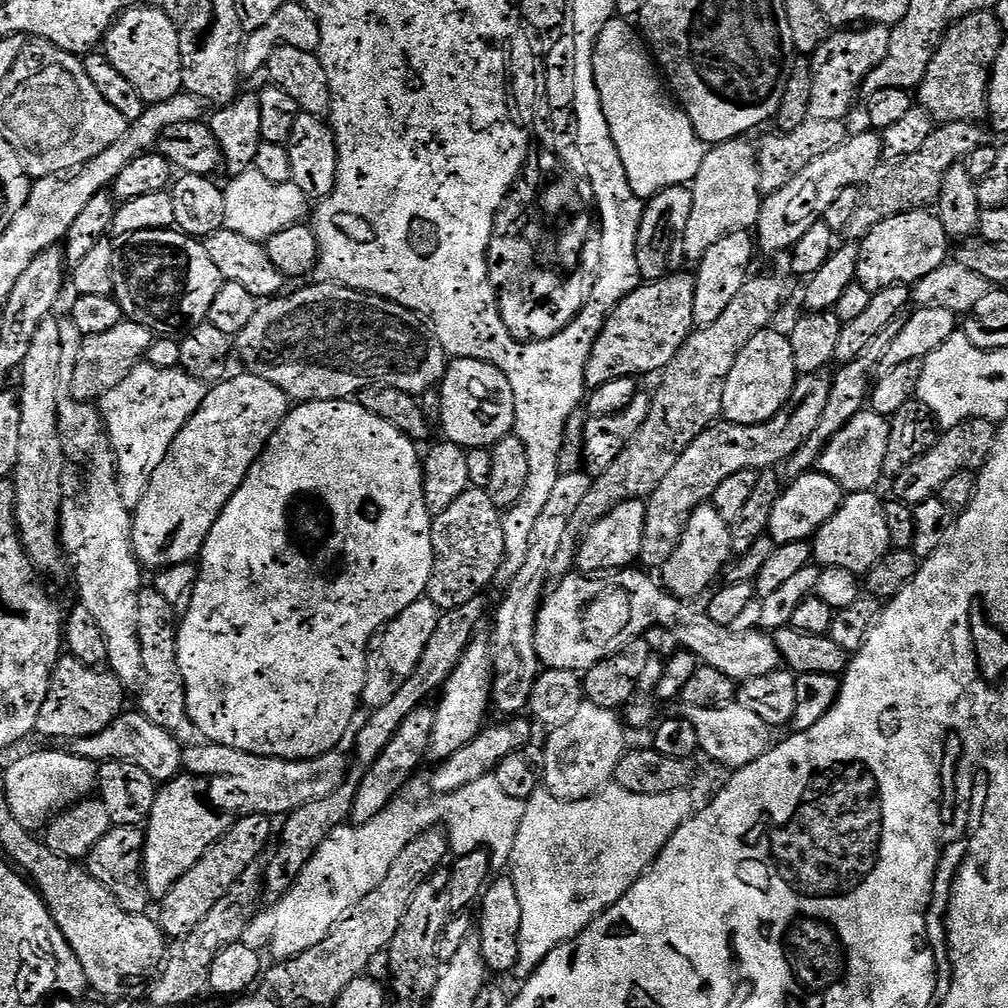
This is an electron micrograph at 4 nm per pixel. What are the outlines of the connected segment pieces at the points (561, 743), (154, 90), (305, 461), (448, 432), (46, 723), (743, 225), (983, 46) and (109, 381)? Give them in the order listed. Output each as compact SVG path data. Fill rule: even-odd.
M585 702L565 724L547 733L548 741L542 744L543 791L559 800L585 800L615 777L618 762L626 751L625 725L620 725L616 715L613 709Z
M128 8L117 18L112 29L102 41L103 55L108 61L138 90L138 94L148 104L166 102L170 98L181 95L182 92L182 62L179 58L179 32L177 21L172 21L167 11L163 8Z
M352 398L347 400L309 400L297 403L289 411L287 418L278 426L275 434L268 439L262 454L256 459L254 466L250 466L242 486L238 486L238 490L230 498L230 502L226 502L226 506L221 510L220 516L214 522L214 526L206 538L204 549L200 551L198 557L196 582L192 585L191 593L186 600L188 609L182 612L182 619L179 621L176 630L178 666L180 667L180 678L184 682L184 697L185 705L188 708L188 719L194 725L194 728L197 728L204 735L204 738L207 738L211 743L221 744L222 746L234 746L234 750L246 750L250 754L258 754L259 756L273 756L283 760L305 760L306 758L321 756L323 752L333 751L339 745L336 743L347 734L348 727L350 727L350 732L350 729L353 727L352 719L356 716L356 704L358 708L358 705L361 703L360 695L364 689L366 666L368 665L368 646L372 637L381 631L385 624L389 624L399 612L406 610L406 606L410 606L410 602L421 599L428 591L429 576L432 573L433 566L432 521L434 516L433 513L428 511L428 507L424 502L422 456L419 451L416 453L416 448L417 445L408 436L400 433L394 426L390 426L390 422L386 422L386 418L378 418L378 414L370 414L370 410L366 410Z
M456 358L447 365L444 377L440 379L438 393L440 392L440 428L443 439L457 444L465 450L470 448L491 449L504 436L509 435L516 426L516 411L514 410L514 390L510 390L510 382L506 374L493 364L485 360L474 358Z
M67 654L61 655L52 671L46 702L42 702L42 710L38 710L35 735L67 742L96 734L98 730L110 726L110 722L125 711L124 695L125 686L112 671L83 664L78 658Z
M744 138L728 140L705 151L698 174L690 185L692 205L690 222L686 222L684 231L685 261L699 262L718 238L755 229L762 199L760 170L757 151L746 141Z
M985 10L960 17L940 37L926 66L924 77L918 85L919 107L926 109L933 121L940 124L953 124L959 120L968 122L976 118L972 116L983 113L992 63L1005 40L1005 29L1001 28L995 11Z
M127 318L114 326L114 330L106 330L106 334L83 337L84 345L76 356L76 369L72 372L71 399L76 402L92 402L103 397L105 392L114 390L114 386L118 386L118 382L130 375L132 369L147 357L153 339L153 329Z

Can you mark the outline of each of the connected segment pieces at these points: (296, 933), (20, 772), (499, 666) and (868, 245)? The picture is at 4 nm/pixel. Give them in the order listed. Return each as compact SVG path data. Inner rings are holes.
M479 780L445 796L433 795L423 802L412 802L416 804L400 803L389 804L382 814L378 814L378 818L365 824L335 828L320 843L316 853L308 859L306 866L293 882L292 888L275 901L276 909L272 912L272 952L276 955L277 961L289 960L302 954L302 950L310 950L310 946L318 946L318 942L326 938L334 922L342 919L353 906L362 902L362 898L366 898L366 894L370 894L370 890L374 890L374 886L378 886L378 882L382 882L382 878L386 878L394 858L398 858L398 854L406 850L410 841L418 838L429 828L442 829L448 838L448 847L453 857L483 850L492 861L493 873L503 873L509 867L514 850L514 838L522 822L525 801L510 798L510 794L502 794L502 789L496 783Z
M67 750L32 752L14 761L4 772L6 807L18 826L29 830L43 829L57 813L93 795L97 771L97 765L91 760L78 758Z
M580 472L561 473L554 487L546 498L546 503L534 526L531 527L530 542L527 546L526 560L520 570L508 585L505 585L505 594L494 614L492 634L488 636L489 655L492 658L493 681L490 689L490 702L493 709L502 713L502 716L516 716L527 709L528 696L531 692L533 674L537 673L540 663L533 636L536 633L536 614L542 602L544 580L542 572L546 572L554 560L554 555L561 546L562 537L566 532L566 523L574 514L586 493L590 490L593 479Z
M935 211L903 212L894 218L886 218L886 222L878 222L878 226L859 241L856 278L871 293L895 284L912 286L943 266L949 256L950 238L946 230L942 230L942 222Z

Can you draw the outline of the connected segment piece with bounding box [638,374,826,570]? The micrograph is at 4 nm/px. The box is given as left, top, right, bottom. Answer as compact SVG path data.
M804 374L797 379L788 396L788 401L780 407L772 418L761 424L730 424L717 422L707 428L688 449L674 462L674 468L658 482L646 500L646 522L642 534L639 563L645 569L663 569L671 558L688 515L705 502L711 501L718 486L730 474L751 472L753 470L772 470L783 465L814 434L814 426L818 426L818 418L822 418L822 410L826 410L825 393L820 392L821 377L816 374Z

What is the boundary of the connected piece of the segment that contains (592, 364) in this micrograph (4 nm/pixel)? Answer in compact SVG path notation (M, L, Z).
M687 271L675 272L661 280L649 280L641 283L639 288L633 290L629 296L623 296L619 304L609 312L604 320L596 339L592 341L592 349L588 355L588 361L584 367L584 387L591 390L603 386L606 382L614 382L614 378L631 376L641 378L647 372L659 373L669 364L684 345L684 340L689 332L693 331L694 321L694 290L696 281Z

